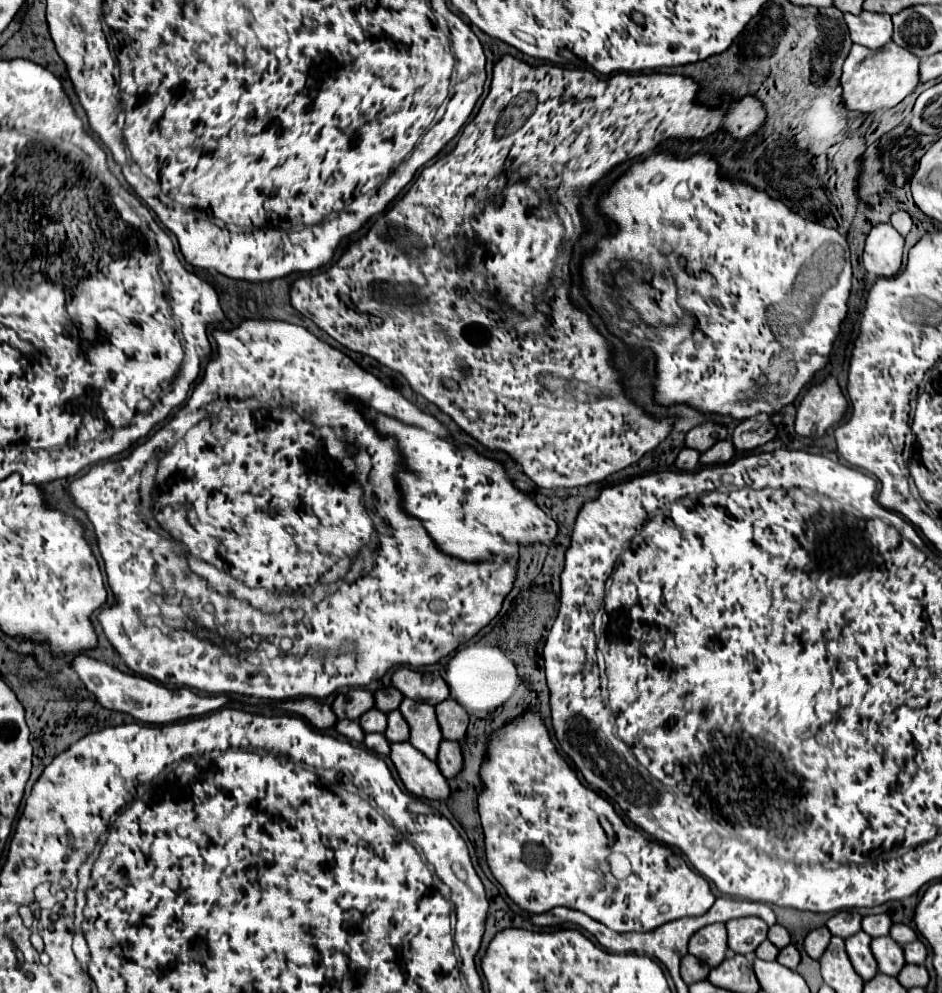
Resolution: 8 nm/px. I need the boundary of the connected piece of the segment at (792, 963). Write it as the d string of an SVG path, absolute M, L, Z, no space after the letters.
M787 945L785 949L779 951L777 963L785 965L787 969L797 969L797 965L799 965L799 951L793 945Z

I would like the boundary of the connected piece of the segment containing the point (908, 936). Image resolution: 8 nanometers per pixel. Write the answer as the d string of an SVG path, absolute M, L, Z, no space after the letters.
M897 923L897 925L893 925L891 927L891 933L889 933L899 945L905 945L905 943L911 943L911 941L915 941L917 939L917 935L915 935L915 931L911 929L911 927L907 927L907 925L903 925L903 923Z

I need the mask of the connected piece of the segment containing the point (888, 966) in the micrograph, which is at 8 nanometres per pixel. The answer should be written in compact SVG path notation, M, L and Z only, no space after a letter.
M877 937L871 941L871 951L877 961L877 969L883 975L895 977L905 965L905 957L901 947L891 937Z

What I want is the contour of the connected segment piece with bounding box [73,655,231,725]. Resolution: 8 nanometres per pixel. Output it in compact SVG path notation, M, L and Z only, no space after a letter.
M87 655L75 657L73 669L79 673L85 687L91 693L95 693L95 697L99 695L99 703L105 709L129 713L137 721L151 723L151 725L167 725L167 723L175 723L175 721L189 719L189 717L201 717L201 715L207 715L211 711L225 707L231 701L231 697L227 697L227 695L199 695L185 687L171 689L171 687L159 685L159 683L149 681L139 675L127 675L127 673L121 673L119 669L113 669L111 665L95 661Z

